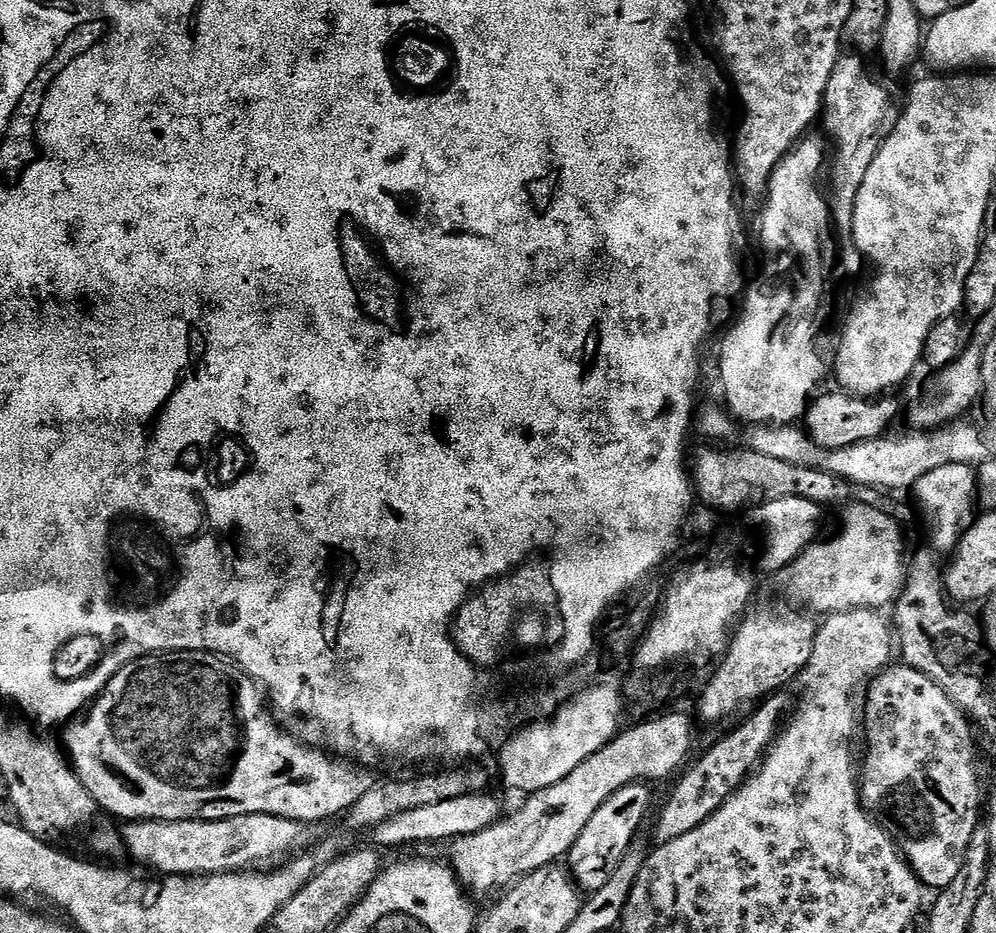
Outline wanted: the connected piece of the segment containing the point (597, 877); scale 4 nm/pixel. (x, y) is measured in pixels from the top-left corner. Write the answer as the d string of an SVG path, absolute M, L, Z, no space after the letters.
M641 782L622 786L622 790L614 790L614 794L610 794L610 798L598 806L594 818L586 822L582 834L578 834L578 842L574 842L566 857L566 867L581 893L591 894L602 889L609 881L611 872L622 861L626 850L630 849L632 840L641 831L640 827L648 816L648 807L652 804L652 792L648 788L651 787Z

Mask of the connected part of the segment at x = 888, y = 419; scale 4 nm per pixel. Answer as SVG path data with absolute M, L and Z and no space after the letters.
M835 390L829 396L817 395L811 401L810 411L807 413L807 431L812 441L821 450L833 448L849 448L867 440L879 440L884 432L896 420L900 412L900 404L895 400L895 395L881 394L875 398L854 396L843 390Z

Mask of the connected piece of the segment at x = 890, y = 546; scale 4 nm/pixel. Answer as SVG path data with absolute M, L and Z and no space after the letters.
M852 504L841 518L840 533L829 540L817 539L811 544L793 564L789 564L783 572L779 573L780 588L788 595L792 604L801 604L809 613L848 612L851 608L887 609L897 601L897 596L904 582L906 565L906 551L904 552L904 536L900 533L900 524L888 512L875 508L872 504Z

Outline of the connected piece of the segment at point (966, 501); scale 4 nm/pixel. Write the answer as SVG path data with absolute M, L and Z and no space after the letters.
M947 464L946 466L938 466L938 470L930 470L930 474L926 474L922 478L918 478L914 489L914 495L916 495L916 504L920 507L920 512L924 515L924 524L928 527L931 543L936 545L937 551L941 554L955 553L957 546L960 544L960 539L964 537L964 529L968 527L970 521L973 519L974 511L972 512L972 504L974 508L974 501L976 500L976 474L977 469L970 464Z

